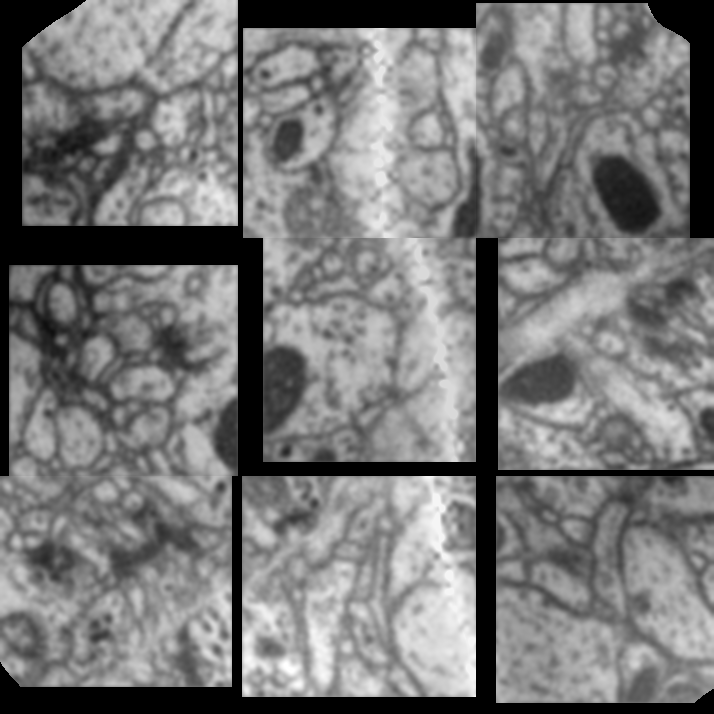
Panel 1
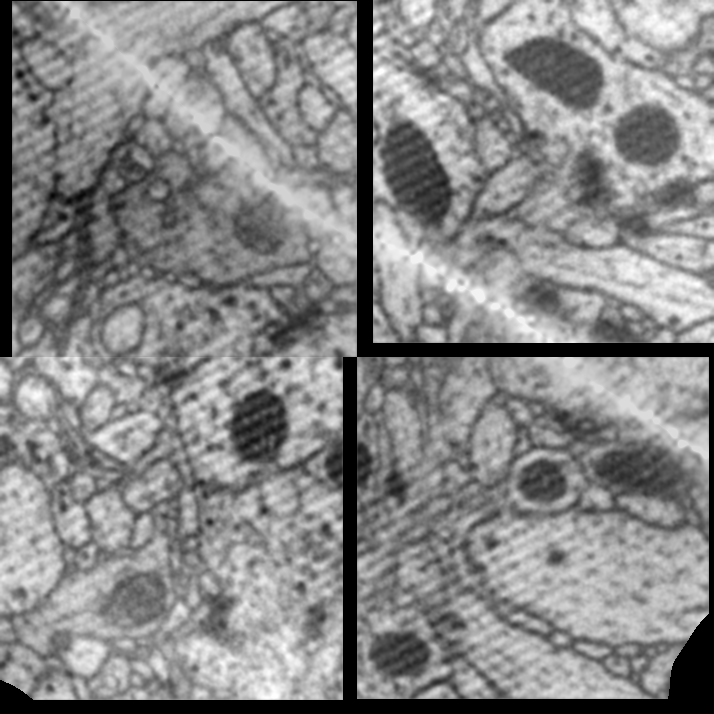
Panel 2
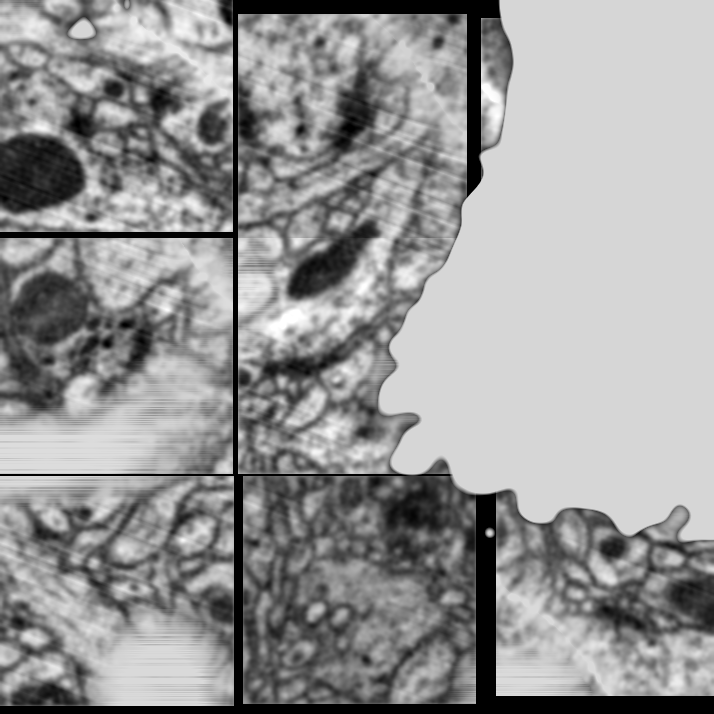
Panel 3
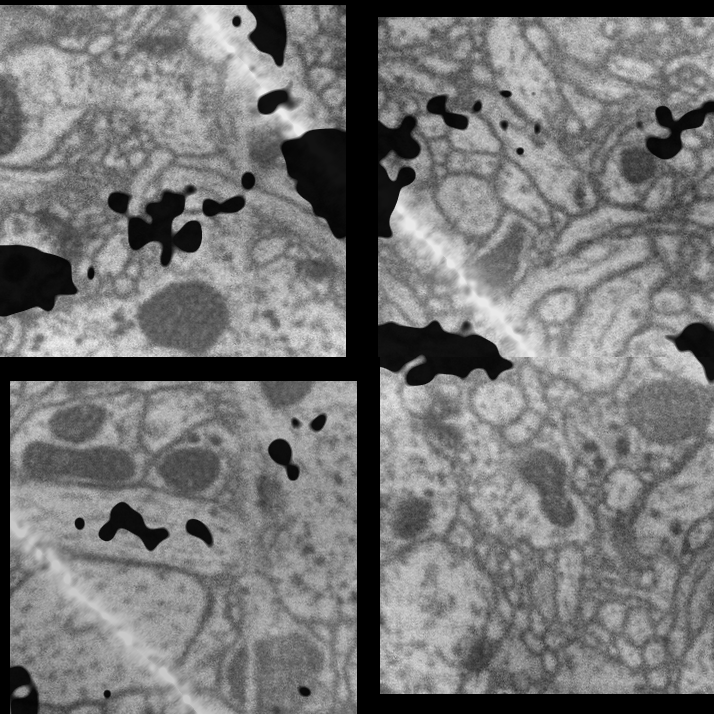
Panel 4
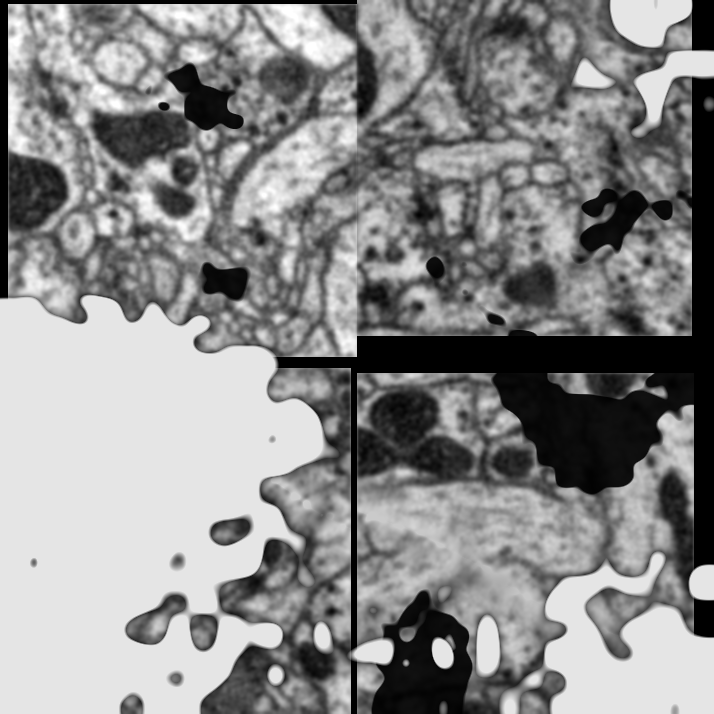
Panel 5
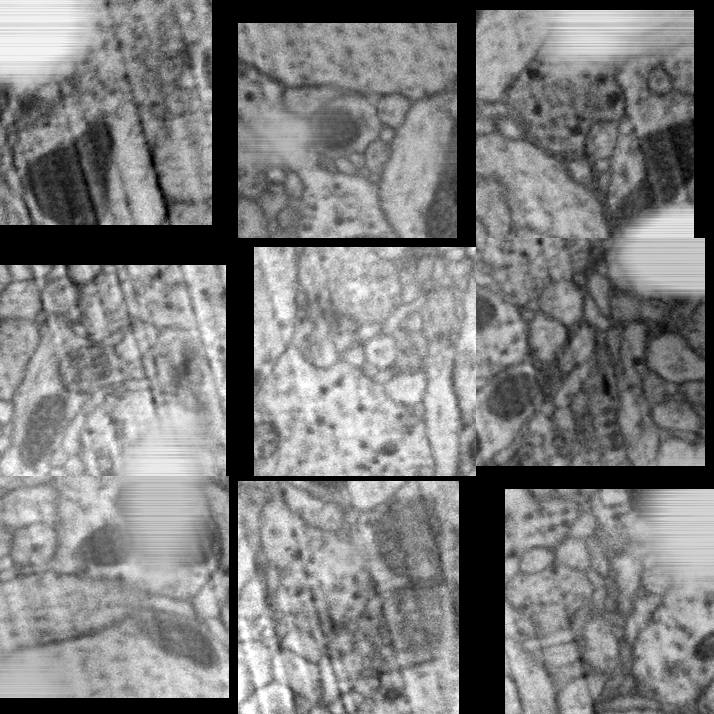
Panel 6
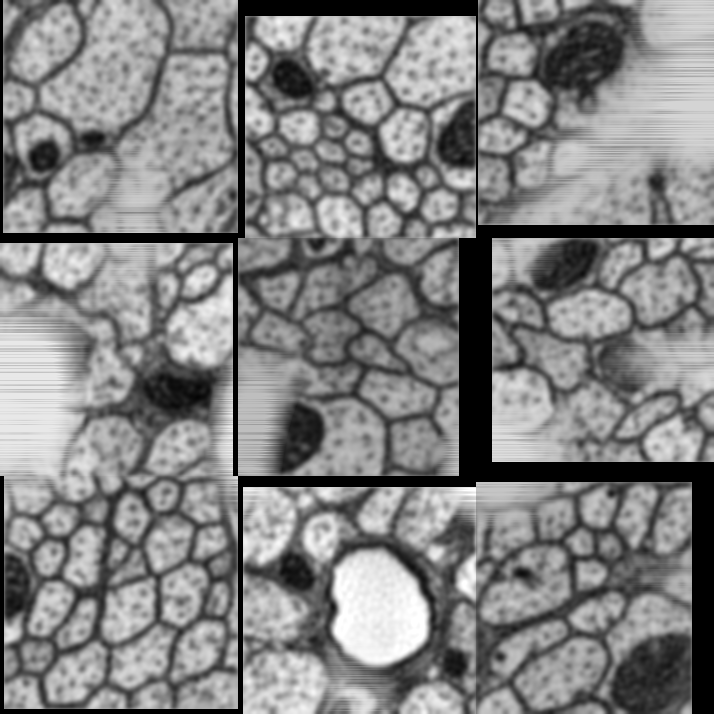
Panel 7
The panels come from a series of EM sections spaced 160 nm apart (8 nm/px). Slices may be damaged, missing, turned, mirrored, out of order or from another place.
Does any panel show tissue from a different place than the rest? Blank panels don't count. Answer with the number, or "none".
7

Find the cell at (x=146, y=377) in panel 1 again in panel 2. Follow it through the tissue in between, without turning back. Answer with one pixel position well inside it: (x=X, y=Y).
(x=125, y=439)

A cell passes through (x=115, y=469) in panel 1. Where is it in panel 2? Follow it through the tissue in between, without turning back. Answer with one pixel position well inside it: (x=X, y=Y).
(x=119, y=596)

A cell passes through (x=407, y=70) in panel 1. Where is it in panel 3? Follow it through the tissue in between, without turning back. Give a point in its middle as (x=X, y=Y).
(x=213, y=501)

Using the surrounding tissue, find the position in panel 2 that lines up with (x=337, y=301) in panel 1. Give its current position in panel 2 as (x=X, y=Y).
(x=312, y=334)

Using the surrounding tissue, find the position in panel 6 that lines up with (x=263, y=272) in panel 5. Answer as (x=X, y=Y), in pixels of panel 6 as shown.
(x=344, y=282)

